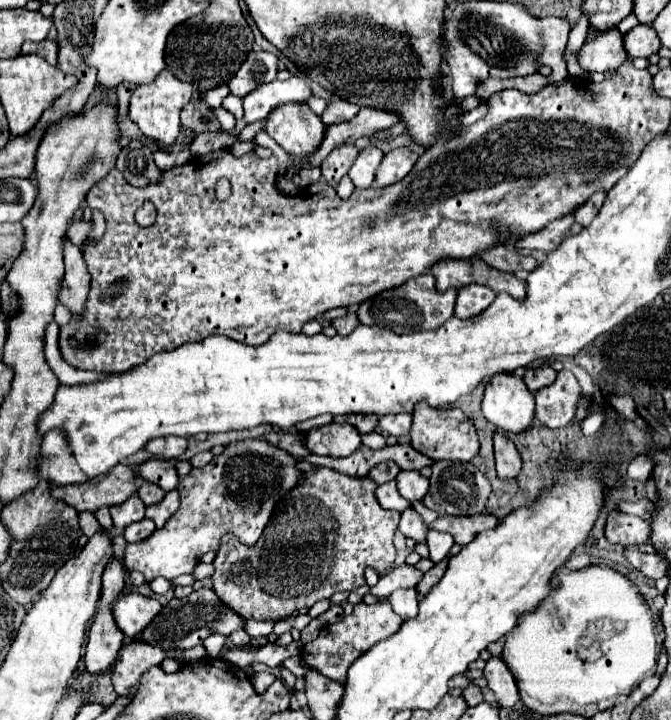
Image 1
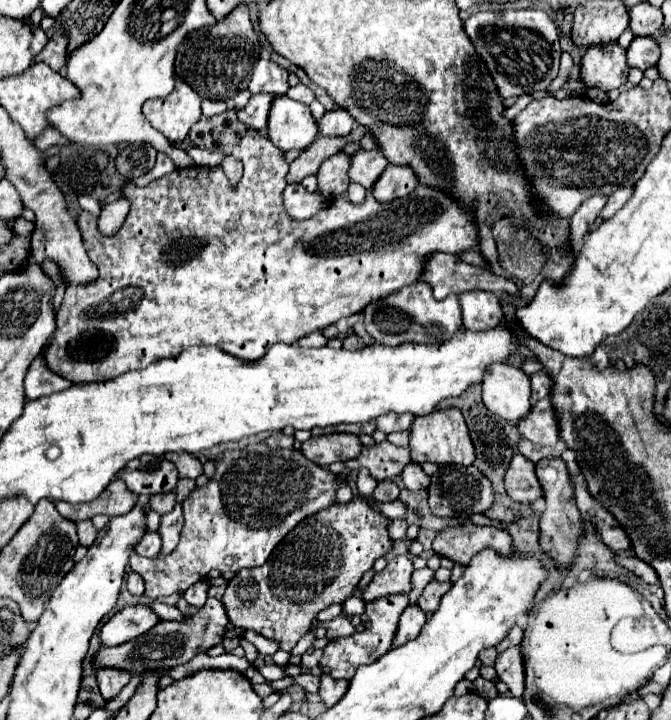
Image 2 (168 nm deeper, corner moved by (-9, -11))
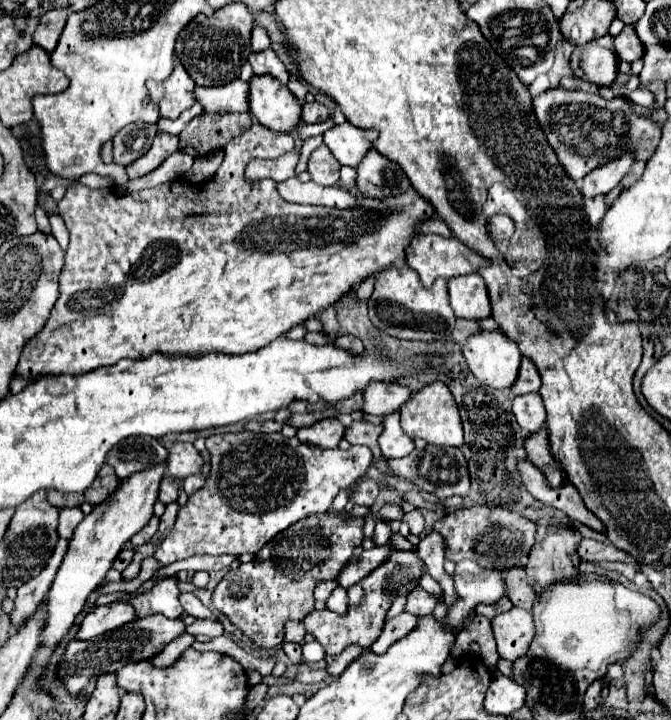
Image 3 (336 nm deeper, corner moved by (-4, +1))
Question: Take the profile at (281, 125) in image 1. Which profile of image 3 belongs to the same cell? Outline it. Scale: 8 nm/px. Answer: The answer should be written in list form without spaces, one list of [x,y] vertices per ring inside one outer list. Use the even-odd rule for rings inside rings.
[[[253,76],[249,88],[251,116],[273,132],[291,132],[301,120],[301,104],[295,94],[273,76]]]

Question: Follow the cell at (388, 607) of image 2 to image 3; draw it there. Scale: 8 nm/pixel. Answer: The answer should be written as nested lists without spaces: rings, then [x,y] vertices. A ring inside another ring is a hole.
[[[393,550],[391,558],[383,566],[379,566],[375,572],[371,572],[371,576],[363,578],[359,584],[353,584],[347,590],[349,612],[345,616],[333,614],[329,610],[313,610],[303,620],[307,632],[315,634],[315,640],[325,648],[325,654],[329,654],[329,656],[337,656],[351,644],[357,644],[357,646],[369,650],[369,646],[379,638],[379,634],[385,626],[385,618],[387,618],[387,612],[389,612],[395,596],[411,592],[413,586],[417,586],[421,570],[423,570],[423,562],[417,556],[417,552]]]

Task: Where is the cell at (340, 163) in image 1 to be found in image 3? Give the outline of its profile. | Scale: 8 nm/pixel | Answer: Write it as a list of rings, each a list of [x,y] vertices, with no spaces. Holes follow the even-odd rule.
[[[323,144],[311,154],[307,170],[309,170],[313,182],[317,182],[321,186],[335,186],[339,182],[341,166],[335,160],[335,156],[331,156],[331,150]]]

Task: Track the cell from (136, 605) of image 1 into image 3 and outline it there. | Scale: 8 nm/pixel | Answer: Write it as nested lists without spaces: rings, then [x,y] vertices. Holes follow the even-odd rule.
[[[113,602],[113,604],[105,604],[105,606],[97,606],[93,612],[89,612],[83,622],[81,628],[77,632],[77,640],[91,640],[99,634],[111,632],[131,620],[135,620],[135,608],[129,602]]]

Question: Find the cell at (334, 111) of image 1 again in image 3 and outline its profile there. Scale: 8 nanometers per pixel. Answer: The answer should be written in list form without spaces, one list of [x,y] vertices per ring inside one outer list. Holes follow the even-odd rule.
[[[319,102],[303,104],[303,114],[301,114],[303,122],[315,124],[315,122],[325,122],[327,118],[329,118],[329,108],[325,104],[319,104]]]

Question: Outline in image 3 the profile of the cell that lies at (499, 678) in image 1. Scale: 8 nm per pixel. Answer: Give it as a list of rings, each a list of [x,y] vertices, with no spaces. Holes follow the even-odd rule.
[[[511,608],[509,612],[495,616],[491,624],[499,656],[509,662],[519,660],[527,652],[535,634],[533,616],[527,610]]]

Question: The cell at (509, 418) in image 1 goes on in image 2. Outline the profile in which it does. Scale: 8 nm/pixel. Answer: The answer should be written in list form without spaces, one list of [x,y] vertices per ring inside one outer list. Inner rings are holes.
[[[492,362],[482,378],[482,402],[496,418],[516,424],[532,408],[530,378],[518,366]]]

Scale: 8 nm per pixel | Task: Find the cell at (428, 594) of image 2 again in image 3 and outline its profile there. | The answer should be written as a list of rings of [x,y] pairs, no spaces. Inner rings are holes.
[[[415,586],[413,592],[407,596],[407,612],[415,614],[415,616],[427,616],[433,612],[433,608],[437,606],[437,598],[433,594],[429,594],[427,590],[423,590],[421,586]]]

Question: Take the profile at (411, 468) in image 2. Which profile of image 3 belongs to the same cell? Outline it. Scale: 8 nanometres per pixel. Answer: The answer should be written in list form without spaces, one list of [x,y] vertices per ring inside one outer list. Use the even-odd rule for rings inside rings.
[[[399,414],[385,416],[383,426],[385,430],[379,436],[379,446],[385,458],[403,458],[415,450],[413,440],[399,426]]]

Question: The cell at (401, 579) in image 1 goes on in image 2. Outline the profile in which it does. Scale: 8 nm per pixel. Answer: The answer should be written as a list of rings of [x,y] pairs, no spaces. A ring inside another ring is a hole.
[[[400,554],[382,572],[376,572],[372,582],[360,592],[360,598],[366,602],[372,602],[380,596],[396,594],[396,592],[410,592],[410,574],[412,574],[412,556],[410,554]]]

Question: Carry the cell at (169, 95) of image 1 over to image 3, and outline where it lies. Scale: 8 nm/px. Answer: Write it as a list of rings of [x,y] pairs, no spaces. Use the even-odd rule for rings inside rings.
[[[175,60],[173,74],[163,82],[147,82],[147,90],[151,100],[159,106],[161,116],[175,120],[183,110],[187,110],[195,102],[195,82],[185,72],[183,64]]]

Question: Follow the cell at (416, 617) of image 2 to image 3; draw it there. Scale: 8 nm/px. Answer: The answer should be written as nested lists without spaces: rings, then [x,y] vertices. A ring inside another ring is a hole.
[[[401,612],[399,616],[387,620],[387,624],[385,624],[381,636],[379,636],[379,640],[371,646],[371,652],[383,654],[393,642],[397,642],[399,638],[407,636],[415,628],[415,624],[417,624],[417,616],[411,616],[409,612]]]

